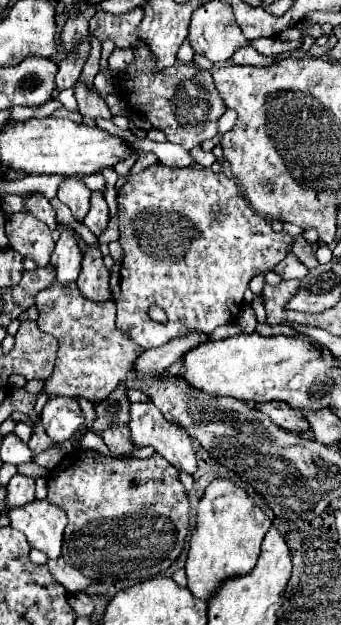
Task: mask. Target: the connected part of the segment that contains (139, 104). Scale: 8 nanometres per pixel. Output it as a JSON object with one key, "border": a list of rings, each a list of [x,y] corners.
{"border":[[[144,41],[132,45],[134,61],[120,75],[120,93],[130,103],[130,107],[144,115],[152,127],[166,133],[170,143],[178,143],[184,149],[194,149],[202,141],[212,139],[218,133],[218,119],[226,111],[226,105],[214,85],[210,71],[198,69],[192,61],[176,61],[168,69],[156,71],[156,57]]]}

